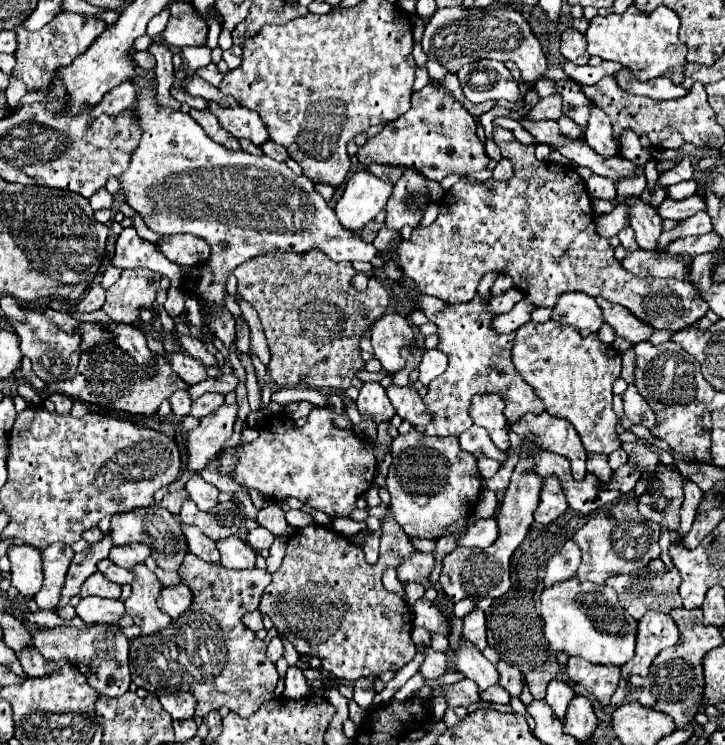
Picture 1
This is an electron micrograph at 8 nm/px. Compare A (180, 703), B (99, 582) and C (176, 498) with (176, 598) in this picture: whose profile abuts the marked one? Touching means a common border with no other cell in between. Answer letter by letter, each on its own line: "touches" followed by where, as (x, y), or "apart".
A: apart
B: apart
C: apart

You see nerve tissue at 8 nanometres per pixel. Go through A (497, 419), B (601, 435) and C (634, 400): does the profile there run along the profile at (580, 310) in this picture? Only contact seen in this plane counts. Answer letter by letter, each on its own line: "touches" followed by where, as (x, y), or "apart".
A: apart
B: touches (573, 327)
C: apart

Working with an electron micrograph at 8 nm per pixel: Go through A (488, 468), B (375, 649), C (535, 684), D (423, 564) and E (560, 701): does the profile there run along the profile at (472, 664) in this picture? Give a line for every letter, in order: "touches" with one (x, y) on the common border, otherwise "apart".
A: apart
B: apart
C: apart
D: apart
E: apart

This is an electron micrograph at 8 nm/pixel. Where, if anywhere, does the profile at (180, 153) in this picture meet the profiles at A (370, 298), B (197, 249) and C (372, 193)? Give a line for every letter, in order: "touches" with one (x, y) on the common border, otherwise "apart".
A: touches (298, 252)
B: touches (197, 237)
C: touches (342, 225)

